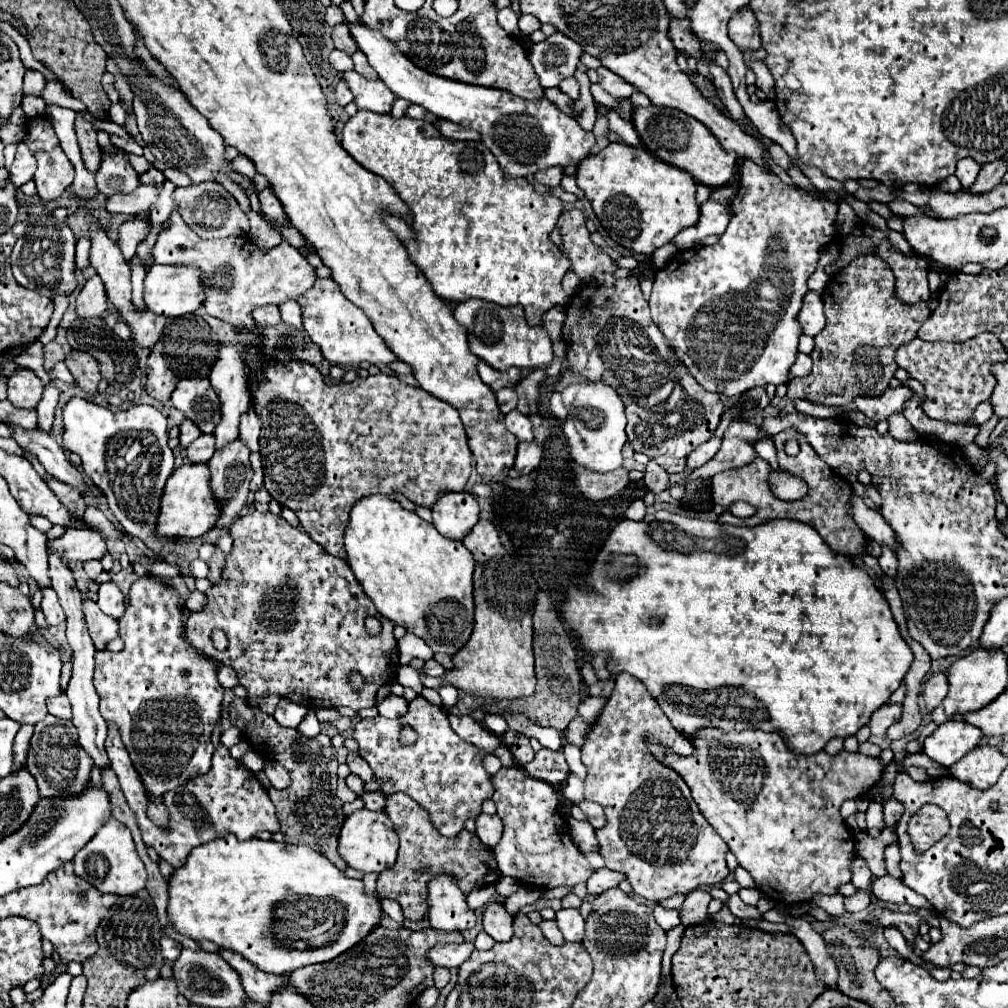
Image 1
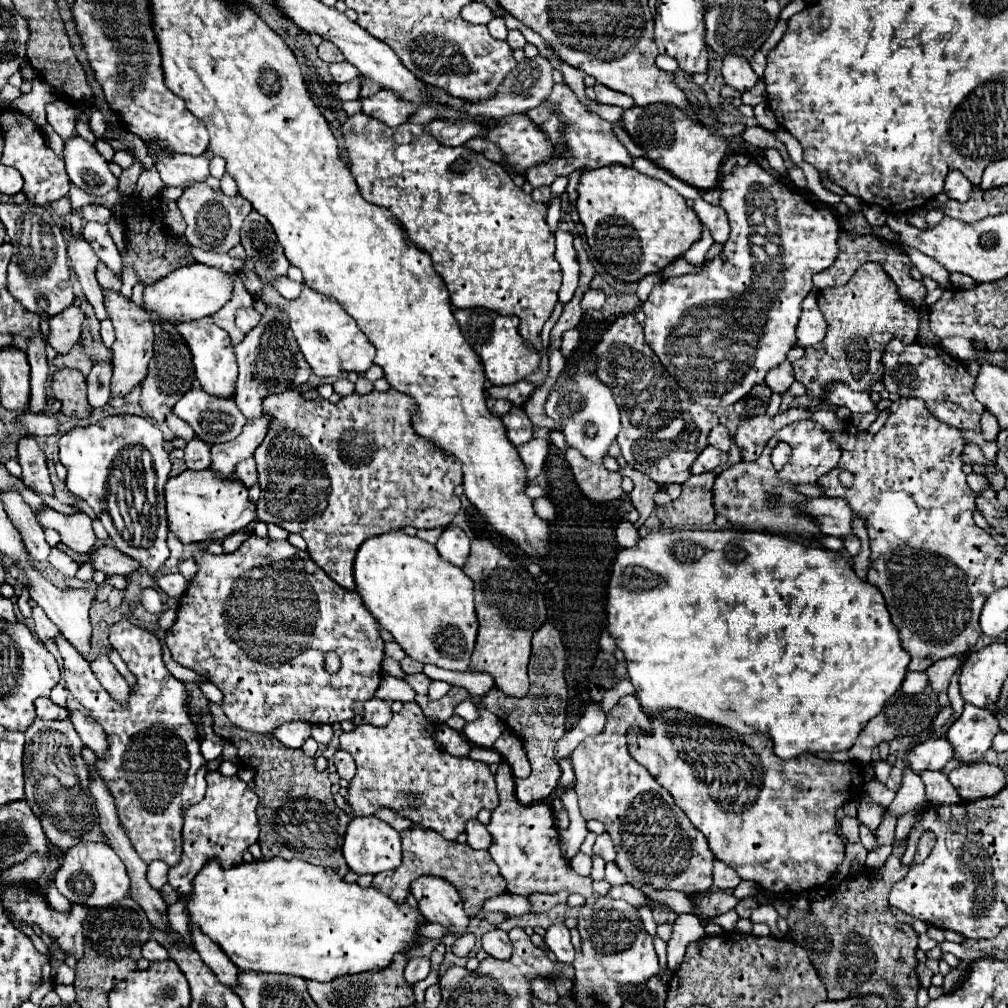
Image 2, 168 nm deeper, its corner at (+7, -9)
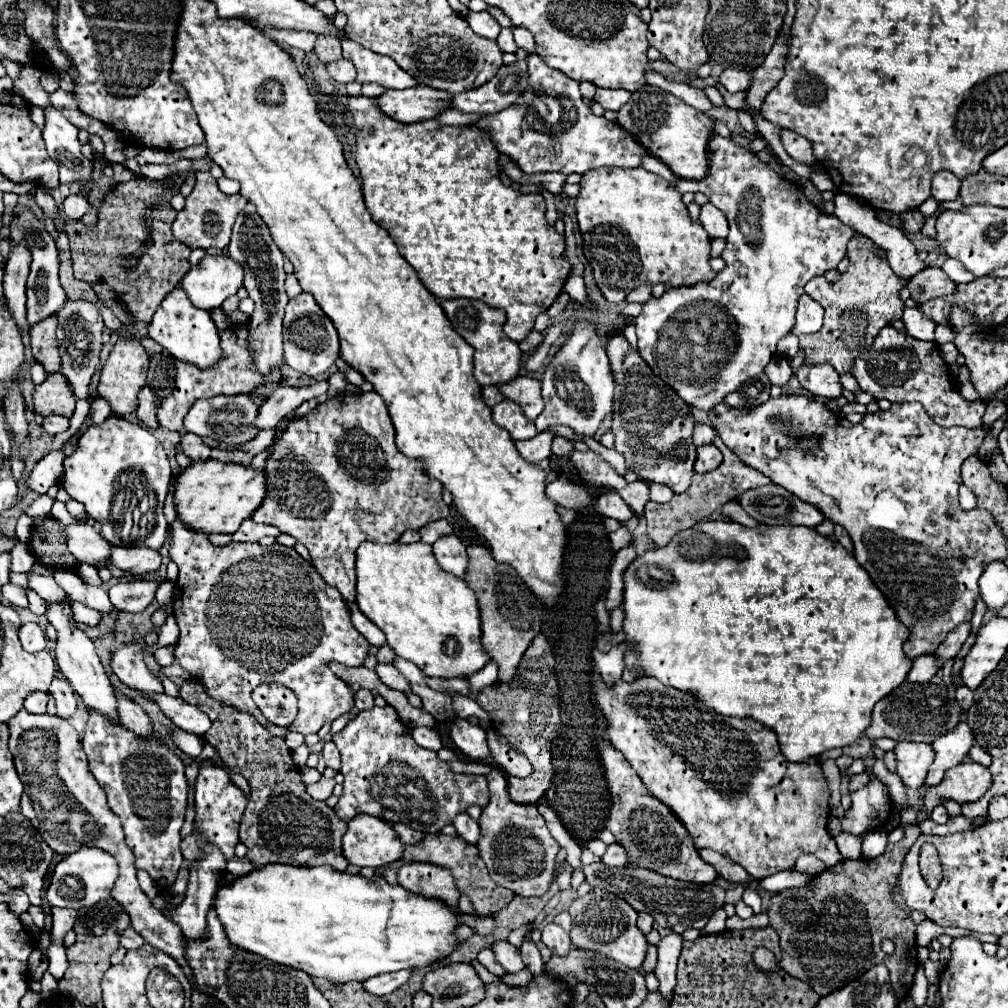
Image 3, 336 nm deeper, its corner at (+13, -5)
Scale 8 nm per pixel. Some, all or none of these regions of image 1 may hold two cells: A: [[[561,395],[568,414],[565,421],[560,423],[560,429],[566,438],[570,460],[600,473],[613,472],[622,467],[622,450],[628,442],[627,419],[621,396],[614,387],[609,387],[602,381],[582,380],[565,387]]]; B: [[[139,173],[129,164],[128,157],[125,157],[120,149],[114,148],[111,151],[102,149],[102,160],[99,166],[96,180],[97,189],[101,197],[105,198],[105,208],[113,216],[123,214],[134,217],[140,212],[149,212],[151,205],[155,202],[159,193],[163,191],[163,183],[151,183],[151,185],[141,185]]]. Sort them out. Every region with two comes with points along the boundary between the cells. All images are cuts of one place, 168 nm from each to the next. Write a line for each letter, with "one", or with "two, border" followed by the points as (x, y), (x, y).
A: one
B: two, border (141, 185), (131, 192), (117, 193), (105, 198)

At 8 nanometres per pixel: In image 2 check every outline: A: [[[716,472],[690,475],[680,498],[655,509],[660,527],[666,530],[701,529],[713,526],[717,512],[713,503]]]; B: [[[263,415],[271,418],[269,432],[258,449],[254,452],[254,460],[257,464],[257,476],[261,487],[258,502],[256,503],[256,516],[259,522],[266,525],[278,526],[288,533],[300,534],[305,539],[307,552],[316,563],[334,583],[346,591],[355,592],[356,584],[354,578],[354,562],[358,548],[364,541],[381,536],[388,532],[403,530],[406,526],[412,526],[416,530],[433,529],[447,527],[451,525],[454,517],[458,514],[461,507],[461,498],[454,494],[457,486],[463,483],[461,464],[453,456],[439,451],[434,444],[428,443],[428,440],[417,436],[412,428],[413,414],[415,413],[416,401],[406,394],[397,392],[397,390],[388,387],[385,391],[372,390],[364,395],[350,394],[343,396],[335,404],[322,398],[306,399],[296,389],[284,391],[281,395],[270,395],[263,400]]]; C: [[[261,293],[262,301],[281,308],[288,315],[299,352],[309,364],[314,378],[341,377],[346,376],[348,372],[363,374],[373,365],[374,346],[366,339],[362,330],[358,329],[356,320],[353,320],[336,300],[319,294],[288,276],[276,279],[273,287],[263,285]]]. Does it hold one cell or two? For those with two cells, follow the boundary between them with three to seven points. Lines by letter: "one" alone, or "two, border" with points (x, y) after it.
A: one
B: one
C: two, border (272, 287), (286, 299), (297, 298), (305, 287)

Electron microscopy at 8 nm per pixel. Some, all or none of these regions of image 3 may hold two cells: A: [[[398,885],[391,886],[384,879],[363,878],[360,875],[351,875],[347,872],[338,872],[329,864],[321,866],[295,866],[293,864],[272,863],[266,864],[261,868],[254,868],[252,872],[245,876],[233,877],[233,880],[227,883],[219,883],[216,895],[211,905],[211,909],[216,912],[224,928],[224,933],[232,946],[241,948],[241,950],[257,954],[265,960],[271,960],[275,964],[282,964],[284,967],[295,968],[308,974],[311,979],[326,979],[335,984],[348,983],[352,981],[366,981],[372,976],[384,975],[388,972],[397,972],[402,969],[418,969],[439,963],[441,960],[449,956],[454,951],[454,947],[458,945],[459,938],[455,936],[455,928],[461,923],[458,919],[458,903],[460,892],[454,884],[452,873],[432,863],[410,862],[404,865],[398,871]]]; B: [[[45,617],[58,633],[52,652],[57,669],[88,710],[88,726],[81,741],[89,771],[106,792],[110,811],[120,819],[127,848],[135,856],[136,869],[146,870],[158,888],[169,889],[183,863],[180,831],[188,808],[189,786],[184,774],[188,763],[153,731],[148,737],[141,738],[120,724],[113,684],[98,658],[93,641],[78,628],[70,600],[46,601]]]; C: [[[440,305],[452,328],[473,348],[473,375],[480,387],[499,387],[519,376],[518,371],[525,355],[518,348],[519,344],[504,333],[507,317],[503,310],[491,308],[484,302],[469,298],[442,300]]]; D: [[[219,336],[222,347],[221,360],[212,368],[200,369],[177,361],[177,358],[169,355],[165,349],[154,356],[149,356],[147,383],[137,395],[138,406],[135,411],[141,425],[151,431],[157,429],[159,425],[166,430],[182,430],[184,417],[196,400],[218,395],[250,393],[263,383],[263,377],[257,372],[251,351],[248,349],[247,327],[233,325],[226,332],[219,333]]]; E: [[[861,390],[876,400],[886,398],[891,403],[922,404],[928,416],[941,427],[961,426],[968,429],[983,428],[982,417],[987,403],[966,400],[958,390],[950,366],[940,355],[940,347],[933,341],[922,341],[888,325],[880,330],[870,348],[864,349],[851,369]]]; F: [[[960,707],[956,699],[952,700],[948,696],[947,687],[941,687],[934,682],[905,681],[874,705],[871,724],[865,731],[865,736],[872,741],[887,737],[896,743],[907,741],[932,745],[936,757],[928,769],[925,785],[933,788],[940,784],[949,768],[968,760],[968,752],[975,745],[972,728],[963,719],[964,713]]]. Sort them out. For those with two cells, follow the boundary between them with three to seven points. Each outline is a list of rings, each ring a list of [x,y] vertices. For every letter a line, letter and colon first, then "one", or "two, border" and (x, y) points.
A: two, border (398, 885), (418, 895), (439, 899), (456, 911)
B: two, border (88, 710), (92, 708), (100, 714), (117, 720)
C: one
D: two, border (176, 360), (175, 382), (156, 411), (159, 424)
E: one
F: two, border (963, 719), (940, 735), (932, 744)

